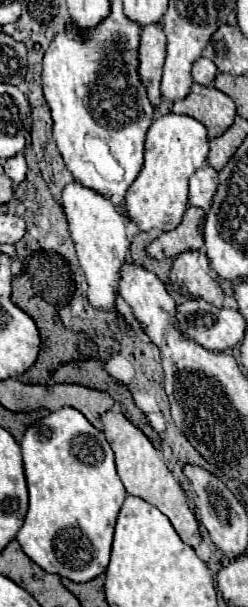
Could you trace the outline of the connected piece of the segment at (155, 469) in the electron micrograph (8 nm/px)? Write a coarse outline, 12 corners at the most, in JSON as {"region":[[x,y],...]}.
{"region":[[122,413],[102,415],[126,491],[200,545],[186,495],[148,437]]}

